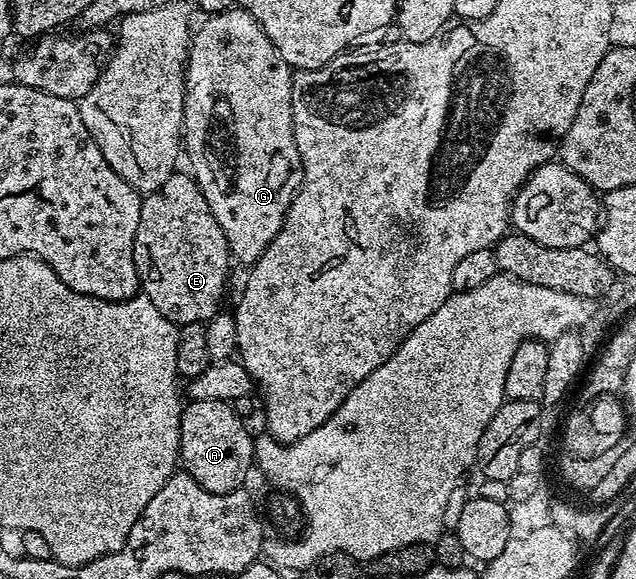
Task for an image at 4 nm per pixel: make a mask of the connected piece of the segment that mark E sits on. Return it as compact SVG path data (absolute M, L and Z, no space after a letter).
M176 173L169 177L169 181L165 181L165 185L161 185L156 191L148 191L142 196L143 204L141 205L141 221L137 221L137 237L133 237L133 265L137 269L137 277L142 294L149 297L149 301L153 301L153 305L157 305L157 310L165 317L169 317L169 321L173 321L177 325L184 323L202 323L206 324L207 320L214 317L218 311L224 306L223 290L227 287L227 274L231 271L231 263L233 264L233 256L229 245L225 241L225 233L221 229L221 225L217 225L217 217L213 217L213 213L209 209L209 201L205 201L203 190L195 184L194 178L190 174Z

